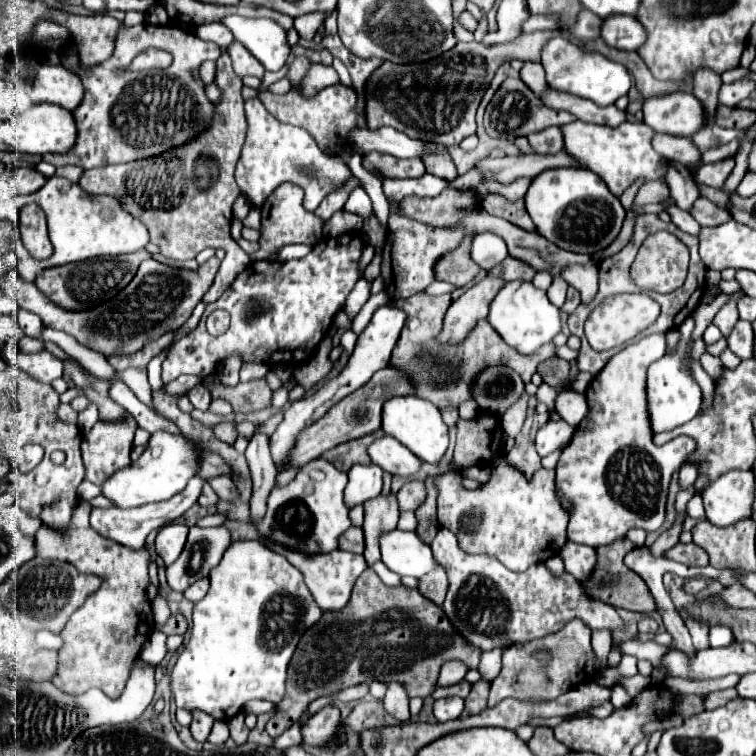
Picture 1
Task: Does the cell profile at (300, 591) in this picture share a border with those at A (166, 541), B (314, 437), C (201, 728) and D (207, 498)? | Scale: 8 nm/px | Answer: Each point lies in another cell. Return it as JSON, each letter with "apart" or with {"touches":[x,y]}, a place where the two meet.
{"A":"apart","B":"apart","C":{"touches":[206,713]},"D":"apart"}

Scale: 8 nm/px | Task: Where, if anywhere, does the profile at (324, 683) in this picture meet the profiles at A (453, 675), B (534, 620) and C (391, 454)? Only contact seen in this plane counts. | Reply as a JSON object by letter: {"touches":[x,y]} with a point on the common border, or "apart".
{"A":{"touches":[450,660]},"B":{"touches":[458,631]},"C":"apart"}

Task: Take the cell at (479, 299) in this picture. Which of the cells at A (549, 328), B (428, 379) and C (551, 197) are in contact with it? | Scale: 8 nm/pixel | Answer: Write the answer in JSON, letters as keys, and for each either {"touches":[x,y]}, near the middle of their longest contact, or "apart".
{"A":{"touches":[493,299]},"B":{"touches":[441,329]},"C":"apart"}

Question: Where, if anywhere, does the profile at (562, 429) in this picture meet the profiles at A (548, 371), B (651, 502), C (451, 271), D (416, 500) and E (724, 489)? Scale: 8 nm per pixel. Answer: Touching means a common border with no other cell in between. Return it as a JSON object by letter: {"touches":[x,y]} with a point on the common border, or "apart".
{"A":"apart","B":{"touches":[570,438]},"C":"apart","D":"apart","E":"apart"}

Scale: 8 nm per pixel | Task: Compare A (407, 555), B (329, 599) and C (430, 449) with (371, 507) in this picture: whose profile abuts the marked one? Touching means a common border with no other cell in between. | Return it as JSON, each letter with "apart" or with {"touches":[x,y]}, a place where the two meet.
{"A":{"touches":[379,542]},"B":{"touches":[365,560]},"C":"apart"}

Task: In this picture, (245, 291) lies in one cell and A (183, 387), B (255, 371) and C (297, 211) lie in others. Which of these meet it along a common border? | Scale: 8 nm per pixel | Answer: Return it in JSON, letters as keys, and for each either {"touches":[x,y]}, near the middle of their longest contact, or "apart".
{"A":{"touches":[185,374]},"B":{"touches":[257,361]},"C":{"touches":[259,260]}}

